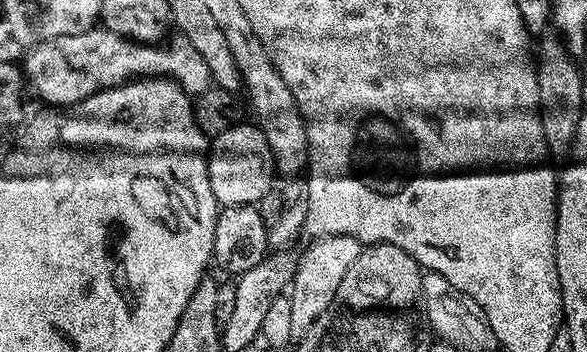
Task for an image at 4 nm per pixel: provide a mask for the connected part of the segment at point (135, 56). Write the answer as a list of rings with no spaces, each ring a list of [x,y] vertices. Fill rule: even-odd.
[[[104,28],[79,32],[75,36],[57,36],[25,55],[25,81],[32,93],[34,90],[43,101],[49,102],[45,104],[53,108],[76,107],[101,90],[115,89],[125,82],[142,78],[169,78],[191,96],[207,92],[214,85],[211,68],[207,68],[203,56],[195,52],[195,47],[186,38],[173,37],[164,44],[132,42],[130,38]]]

